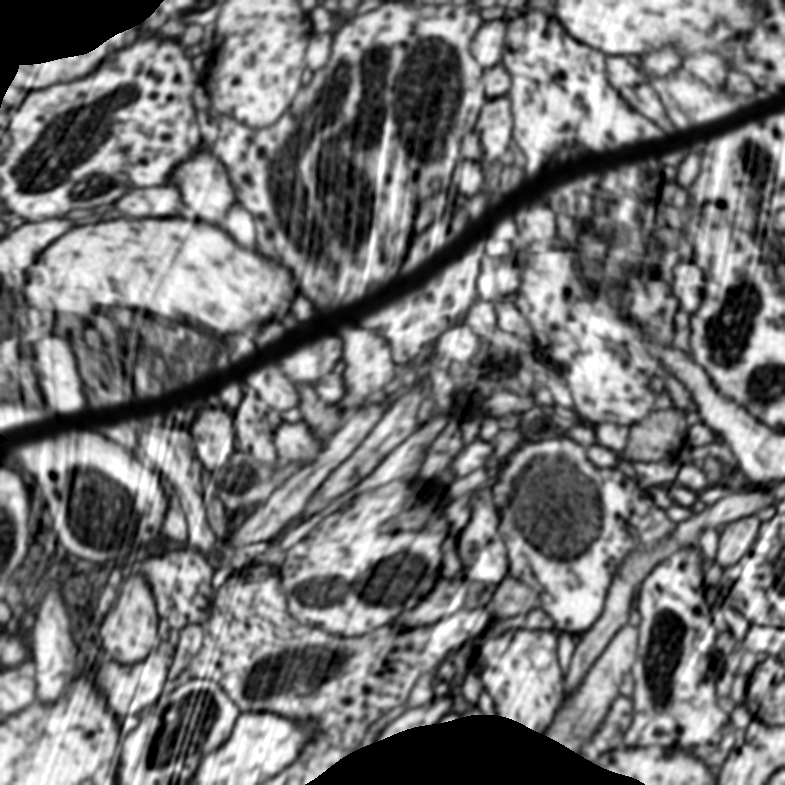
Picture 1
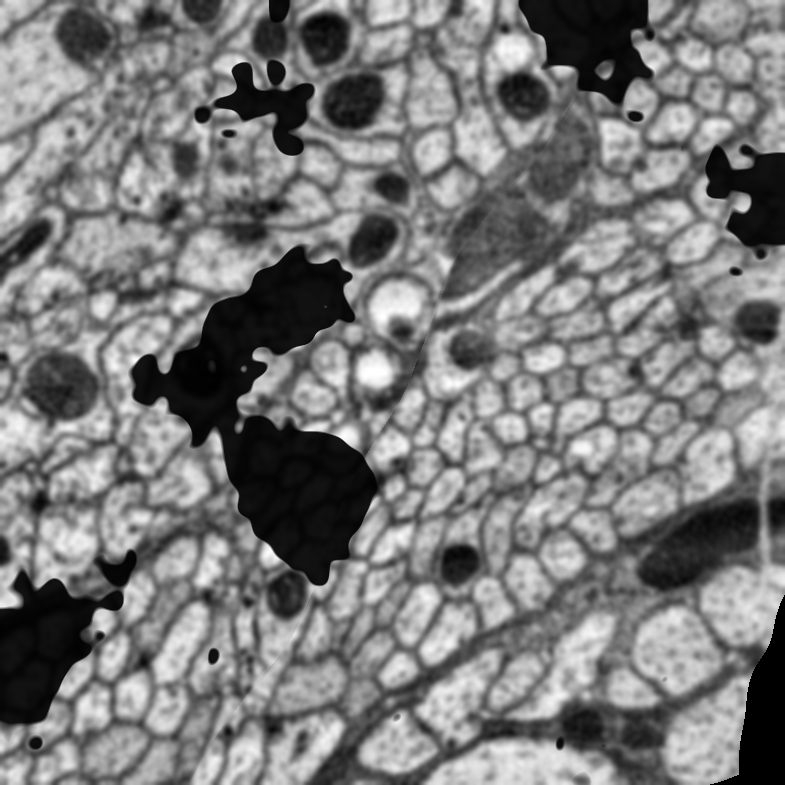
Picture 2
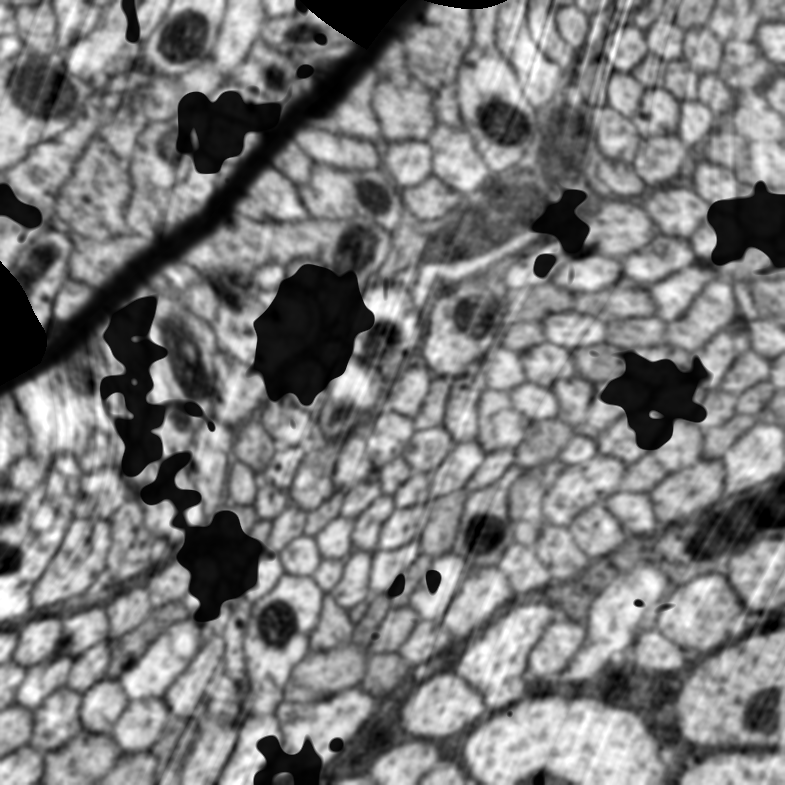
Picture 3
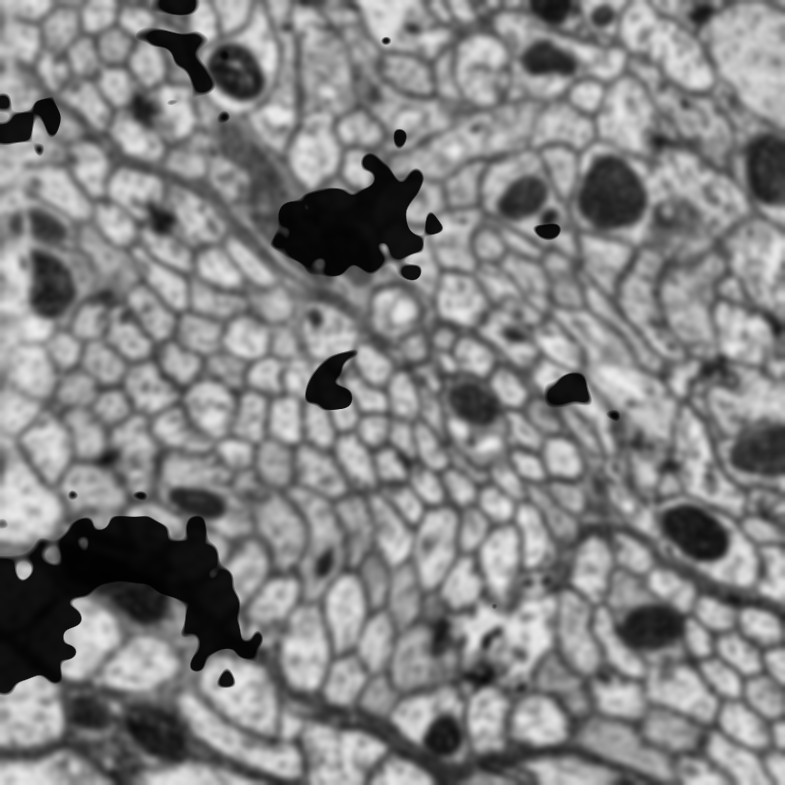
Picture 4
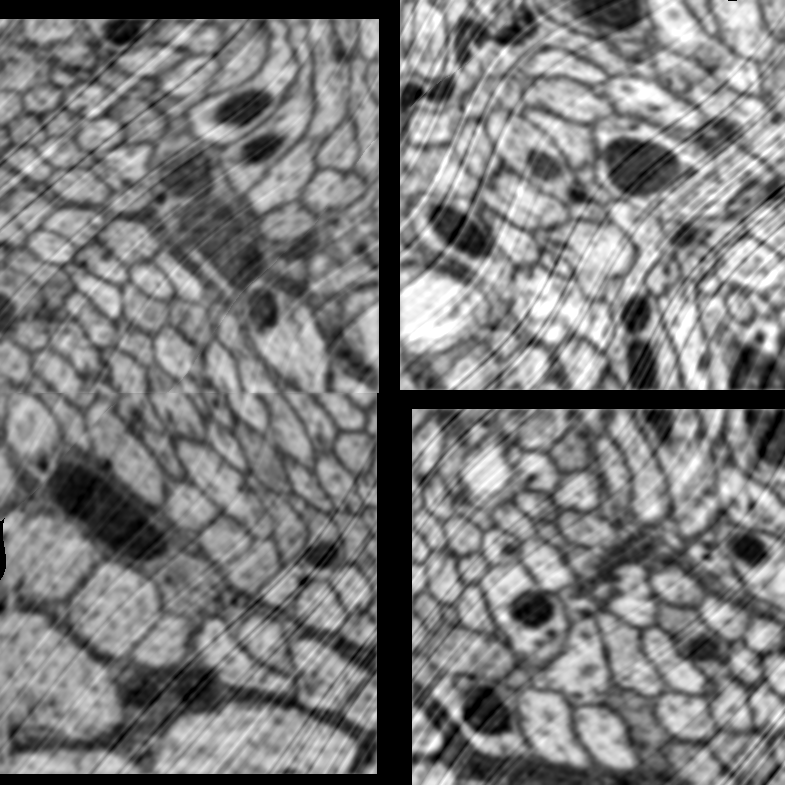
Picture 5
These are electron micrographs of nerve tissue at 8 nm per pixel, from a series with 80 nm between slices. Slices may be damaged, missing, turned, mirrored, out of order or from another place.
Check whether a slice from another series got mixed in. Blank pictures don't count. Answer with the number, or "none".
1

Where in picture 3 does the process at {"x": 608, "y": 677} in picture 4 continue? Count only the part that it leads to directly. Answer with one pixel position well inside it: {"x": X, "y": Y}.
{"x": 138, "y": 725}

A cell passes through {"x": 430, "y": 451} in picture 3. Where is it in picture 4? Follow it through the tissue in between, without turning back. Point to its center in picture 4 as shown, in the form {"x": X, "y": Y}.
{"x": 373, "y": 429}

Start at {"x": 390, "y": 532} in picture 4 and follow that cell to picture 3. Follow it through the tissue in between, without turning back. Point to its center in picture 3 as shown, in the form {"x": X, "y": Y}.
{"x": 385, "y": 568}

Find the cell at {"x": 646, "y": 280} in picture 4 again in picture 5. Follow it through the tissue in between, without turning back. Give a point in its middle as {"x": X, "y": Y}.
{"x": 660, "y": 279}

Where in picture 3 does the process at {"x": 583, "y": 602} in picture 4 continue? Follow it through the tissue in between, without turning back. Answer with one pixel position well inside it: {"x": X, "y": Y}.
{"x": 201, "y": 692}

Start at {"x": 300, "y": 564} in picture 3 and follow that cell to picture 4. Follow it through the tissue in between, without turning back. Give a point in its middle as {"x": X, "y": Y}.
{"x": 499, "y": 507}

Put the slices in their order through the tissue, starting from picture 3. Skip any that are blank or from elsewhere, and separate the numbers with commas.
3, 2, 5, 4

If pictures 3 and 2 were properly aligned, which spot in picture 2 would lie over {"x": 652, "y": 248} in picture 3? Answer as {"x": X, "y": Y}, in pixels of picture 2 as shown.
{"x": 625, "y": 262}

